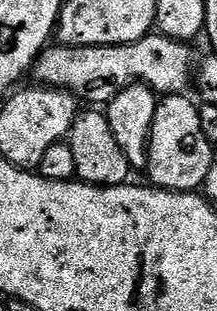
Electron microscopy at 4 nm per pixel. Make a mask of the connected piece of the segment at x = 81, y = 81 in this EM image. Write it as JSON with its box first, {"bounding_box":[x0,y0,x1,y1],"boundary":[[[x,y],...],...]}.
{"bounding_box":[31,34,195,106],"boundary":[[[150,34],[139,42],[130,44],[96,44],[86,48],[67,48],[64,46],[49,46],[37,57],[37,63],[31,69],[38,85],[46,88],[60,88],[63,92],[71,92],[78,98],[90,100],[90,105],[105,106],[110,100],[119,95],[128,84],[138,82],[146,84],[158,94],[185,94],[188,93],[195,80],[195,59],[188,43],[172,40],[170,36]]]}

